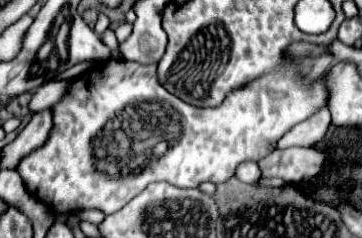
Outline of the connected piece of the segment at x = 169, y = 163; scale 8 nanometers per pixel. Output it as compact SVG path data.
M106 59L104 63L98 61L98 65L88 73L76 77L66 87L62 99L56 105L52 105L54 127L50 131L50 137L44 147L20 161L18 173L24 179L26 189L36 199L50 205L56 213L100 209L102 213L110 215L122 209L122 205L126 205L142 189L146 189L146 185L154 181L166 181L176 187L198 187L198 183L202 181L228 181L230 177L234 177L234 169L242 161L260 161L264 155L272 151L272 145L274 141L278 141L278 137L282 137L296 123L308 119L324 103L328 103L328 93L322 85L322 77L314 85L302 85L302 81L298 81L298 69L294 69L294 65L264 75L258 81L250 83L246 89L236 89L234 93L230 93L230 97L226 97L226 101L218 109L196 109L180 101L178 97L170 95L160 85L156 77L156 65L142 65L126 59Z

